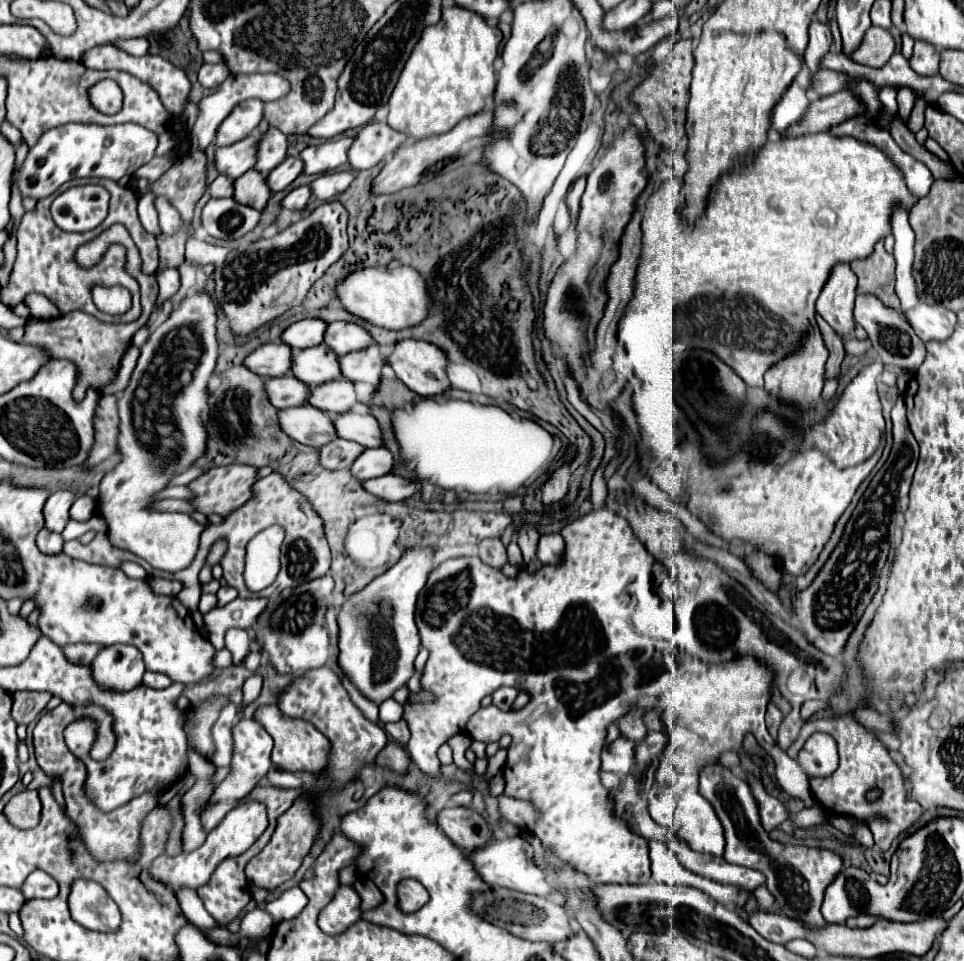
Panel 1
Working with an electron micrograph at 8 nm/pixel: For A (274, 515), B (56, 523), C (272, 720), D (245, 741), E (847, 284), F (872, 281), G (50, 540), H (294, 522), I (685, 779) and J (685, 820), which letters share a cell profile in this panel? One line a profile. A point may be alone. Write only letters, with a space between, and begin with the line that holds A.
A H
B
C
D
E
F
G
I J

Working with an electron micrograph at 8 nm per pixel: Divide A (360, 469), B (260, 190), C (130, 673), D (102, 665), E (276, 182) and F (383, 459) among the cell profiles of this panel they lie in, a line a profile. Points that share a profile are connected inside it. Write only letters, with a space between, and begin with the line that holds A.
A F
B
C D
E

